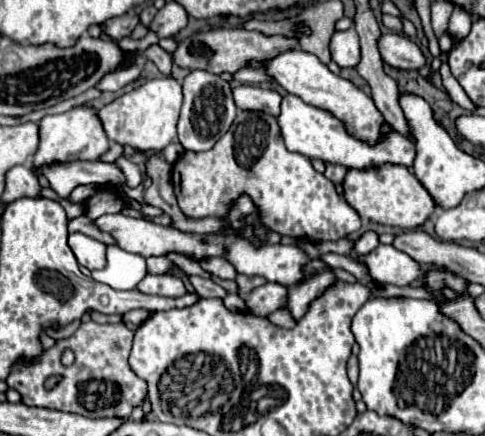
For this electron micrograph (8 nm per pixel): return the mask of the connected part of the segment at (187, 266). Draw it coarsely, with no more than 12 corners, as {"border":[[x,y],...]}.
{"border":[[165,254],[171,262],[177,262],[185,274],[209,278],[197,262],[183,258],[183,254]]}

